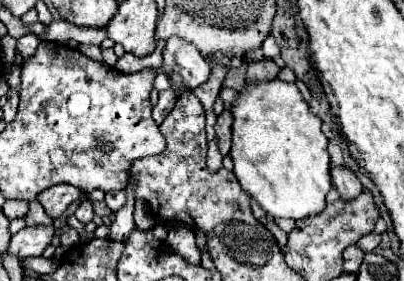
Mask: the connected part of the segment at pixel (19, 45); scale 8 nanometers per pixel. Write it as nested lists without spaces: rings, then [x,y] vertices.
[[[26,34],[26,36],[18,38],[18,42],[16,42],[16,52],[20,54],[22,62],[28,60],[30,56],[34,56],[36,46],[38,46],[38,36],[36,36],[36,34]]]

